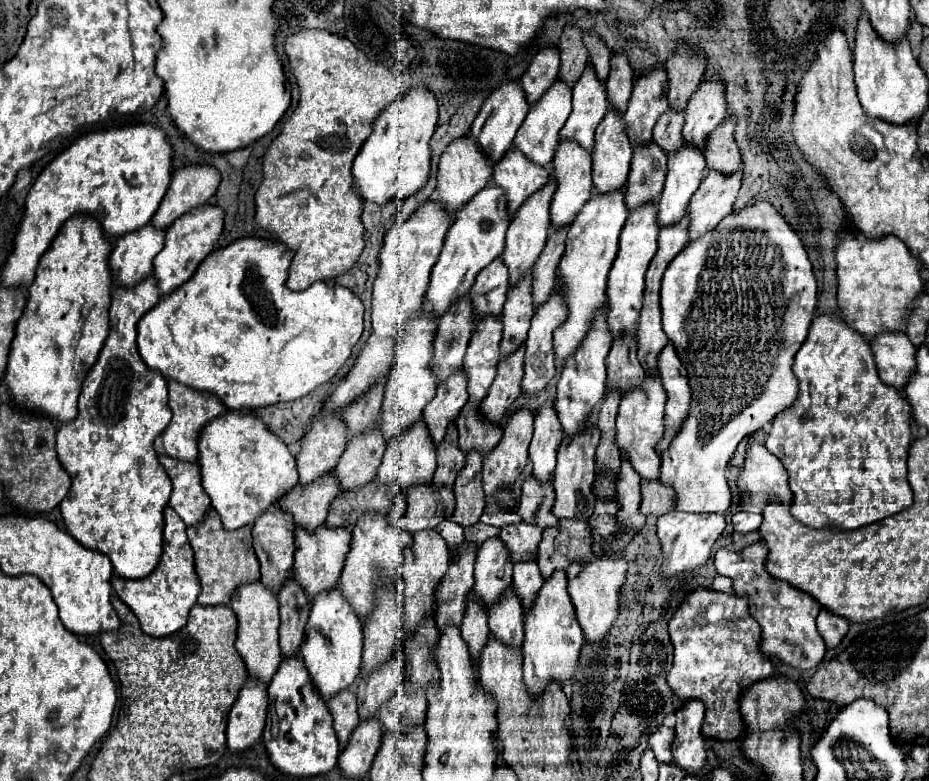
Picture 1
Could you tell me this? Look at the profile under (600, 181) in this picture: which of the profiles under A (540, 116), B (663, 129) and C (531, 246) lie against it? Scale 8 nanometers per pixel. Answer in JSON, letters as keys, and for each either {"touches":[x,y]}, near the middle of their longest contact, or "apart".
{"A":"apart","B":"apart","C":"apart"}

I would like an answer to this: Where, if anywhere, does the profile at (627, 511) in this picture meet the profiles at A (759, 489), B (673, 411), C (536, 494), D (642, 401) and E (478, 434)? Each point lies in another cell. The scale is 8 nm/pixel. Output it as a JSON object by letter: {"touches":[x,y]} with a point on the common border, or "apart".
{"A":"apart","B":"apart","C":"apart","D":{"touches":[631,465]},"E":"apart"}

